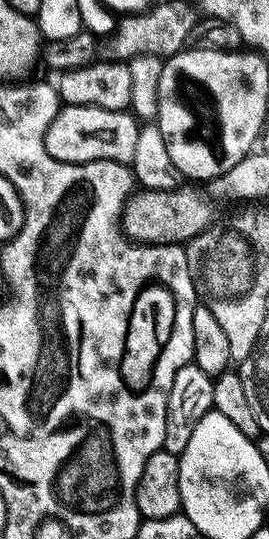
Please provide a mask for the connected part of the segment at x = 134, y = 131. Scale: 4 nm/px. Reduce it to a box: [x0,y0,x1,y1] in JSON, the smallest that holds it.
[46,105,139,164]

